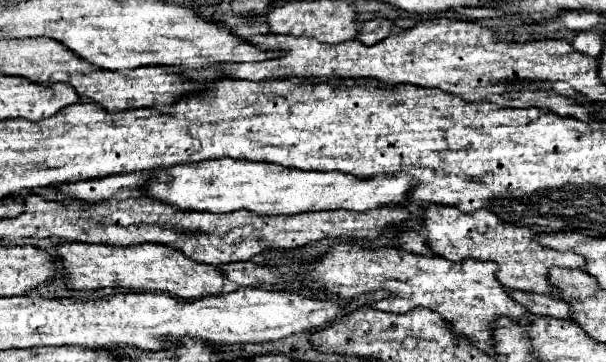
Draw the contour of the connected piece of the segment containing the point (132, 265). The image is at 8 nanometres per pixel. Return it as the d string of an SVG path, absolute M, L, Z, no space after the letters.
M63 242L57 248L59 258L65 262L67 286L75 290L95 288L127 288L133 292L165 292L181 300L197 300L203 296L221 296L225 274L211 264L201 264L187 258L181 250L167 244L135 244L135 246L109 246L109 244L83 244Z

